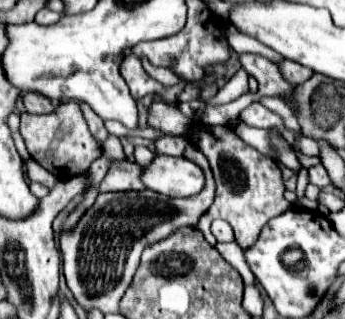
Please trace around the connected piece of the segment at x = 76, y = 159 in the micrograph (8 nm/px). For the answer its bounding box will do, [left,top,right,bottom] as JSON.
[19,101,102,181]

